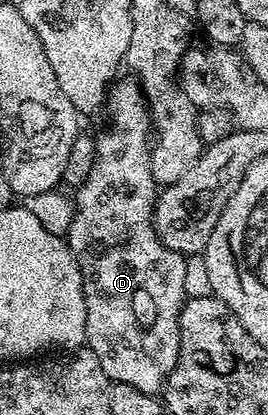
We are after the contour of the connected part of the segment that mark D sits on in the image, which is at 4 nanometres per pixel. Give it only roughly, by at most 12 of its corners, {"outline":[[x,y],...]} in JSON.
{"outline":[[109,88],[68,245],[85,345],[157,395],[178,359],[186,258],[154,231],[152,127]]}

